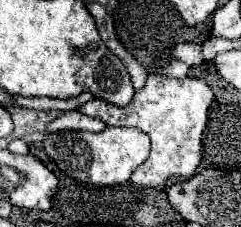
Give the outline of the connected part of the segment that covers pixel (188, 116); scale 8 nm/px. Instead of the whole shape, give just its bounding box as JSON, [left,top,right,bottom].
[79,76,213,188]

